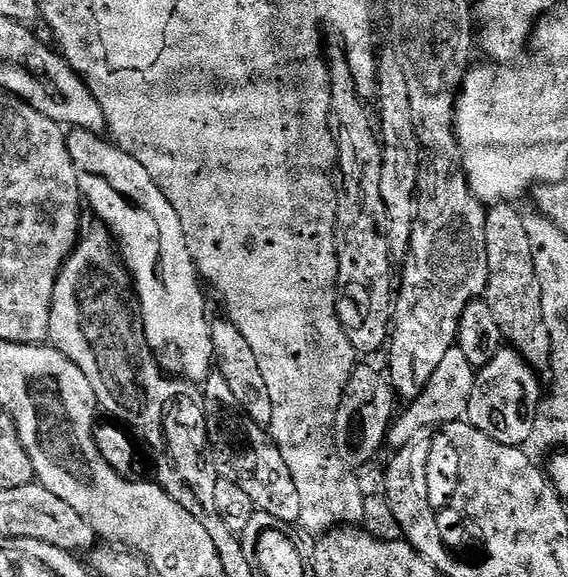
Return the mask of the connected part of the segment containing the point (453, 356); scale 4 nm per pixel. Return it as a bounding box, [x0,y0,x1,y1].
[387,348,475,452]

